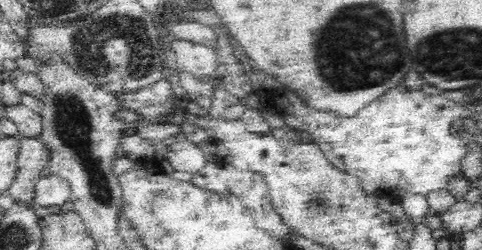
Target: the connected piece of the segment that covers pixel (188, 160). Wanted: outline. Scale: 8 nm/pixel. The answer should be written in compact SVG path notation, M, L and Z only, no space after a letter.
M172 139L168 142L167 148L165 158L173 165L175 170L193 174L208 162L203 149L197 143L188 139L177 141Z

